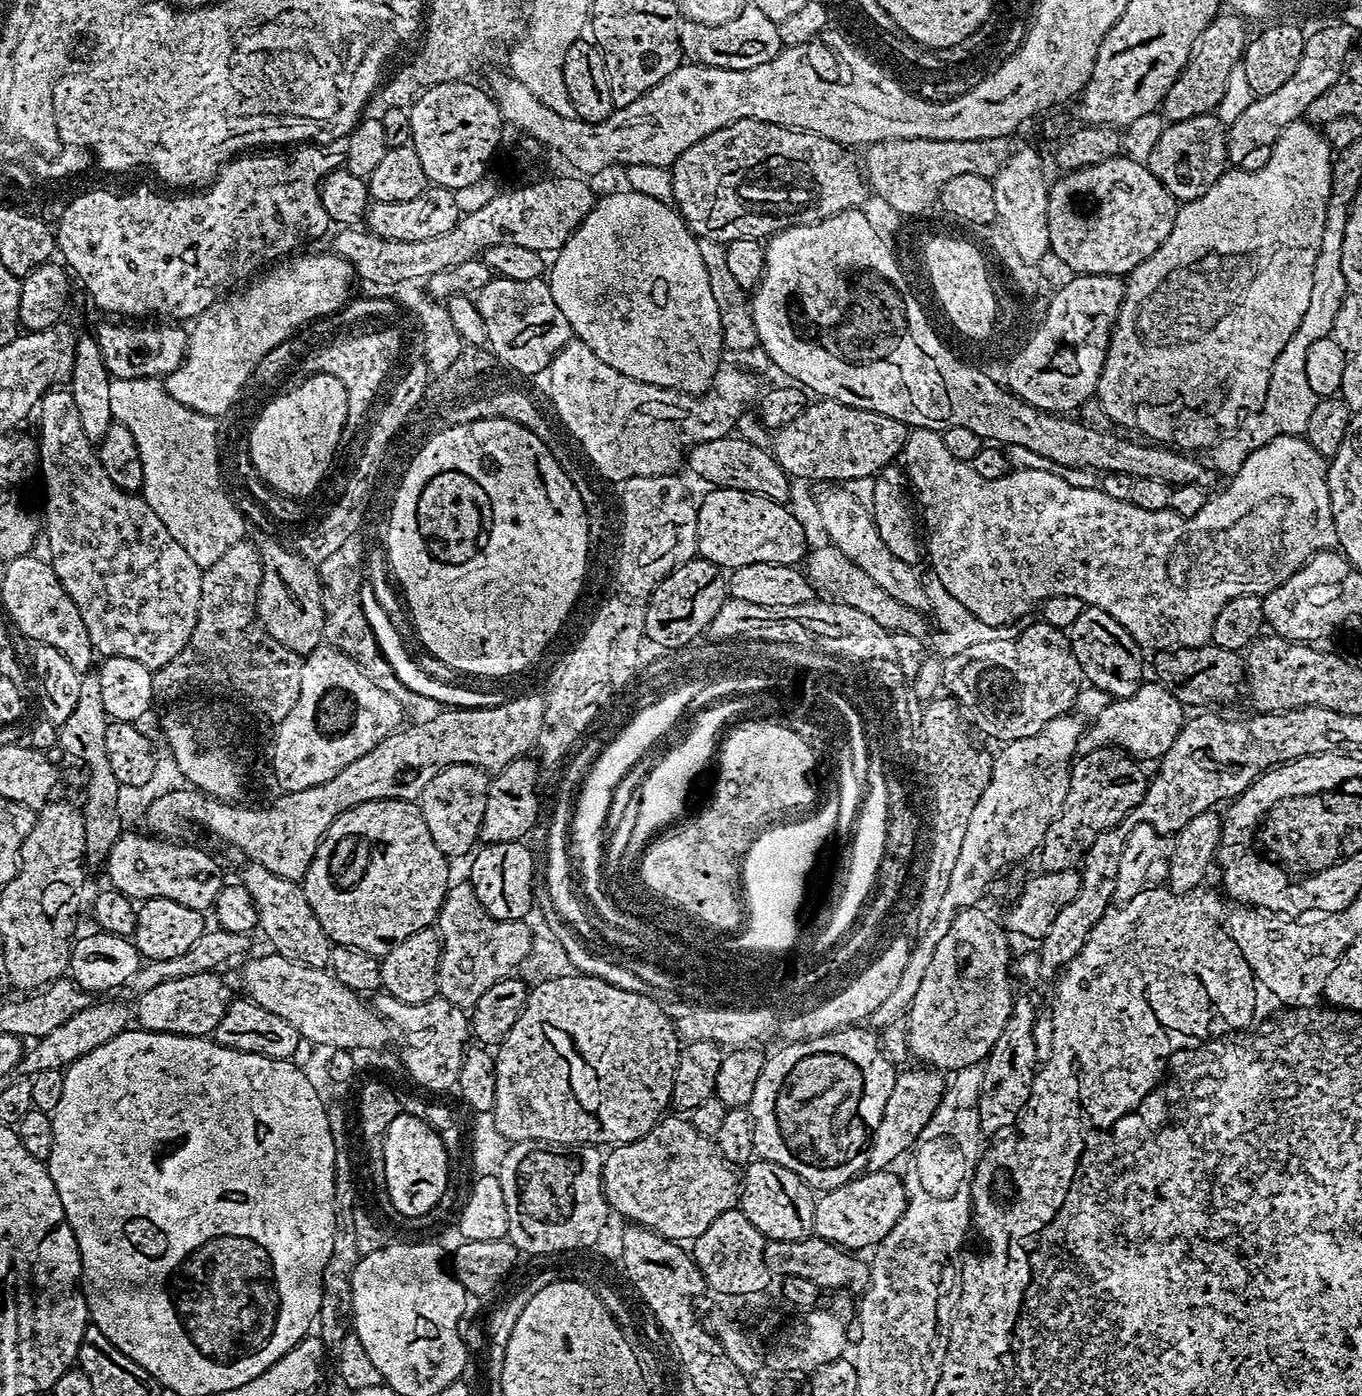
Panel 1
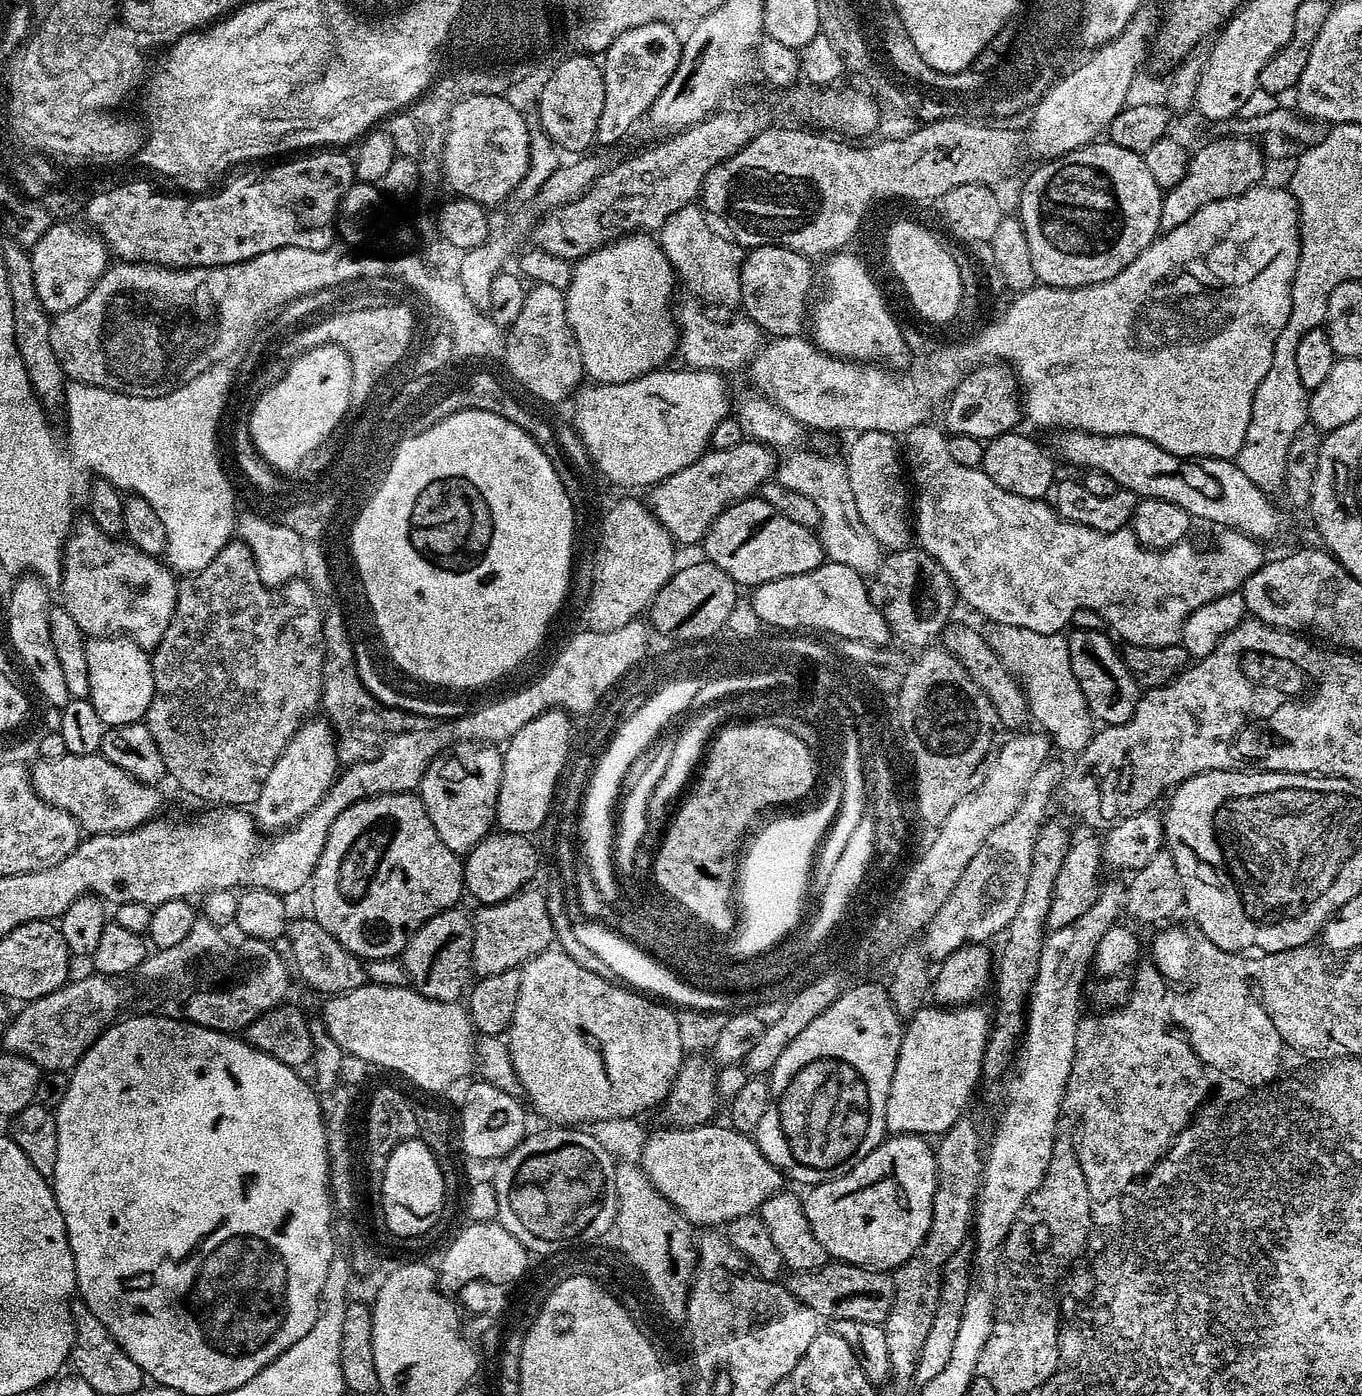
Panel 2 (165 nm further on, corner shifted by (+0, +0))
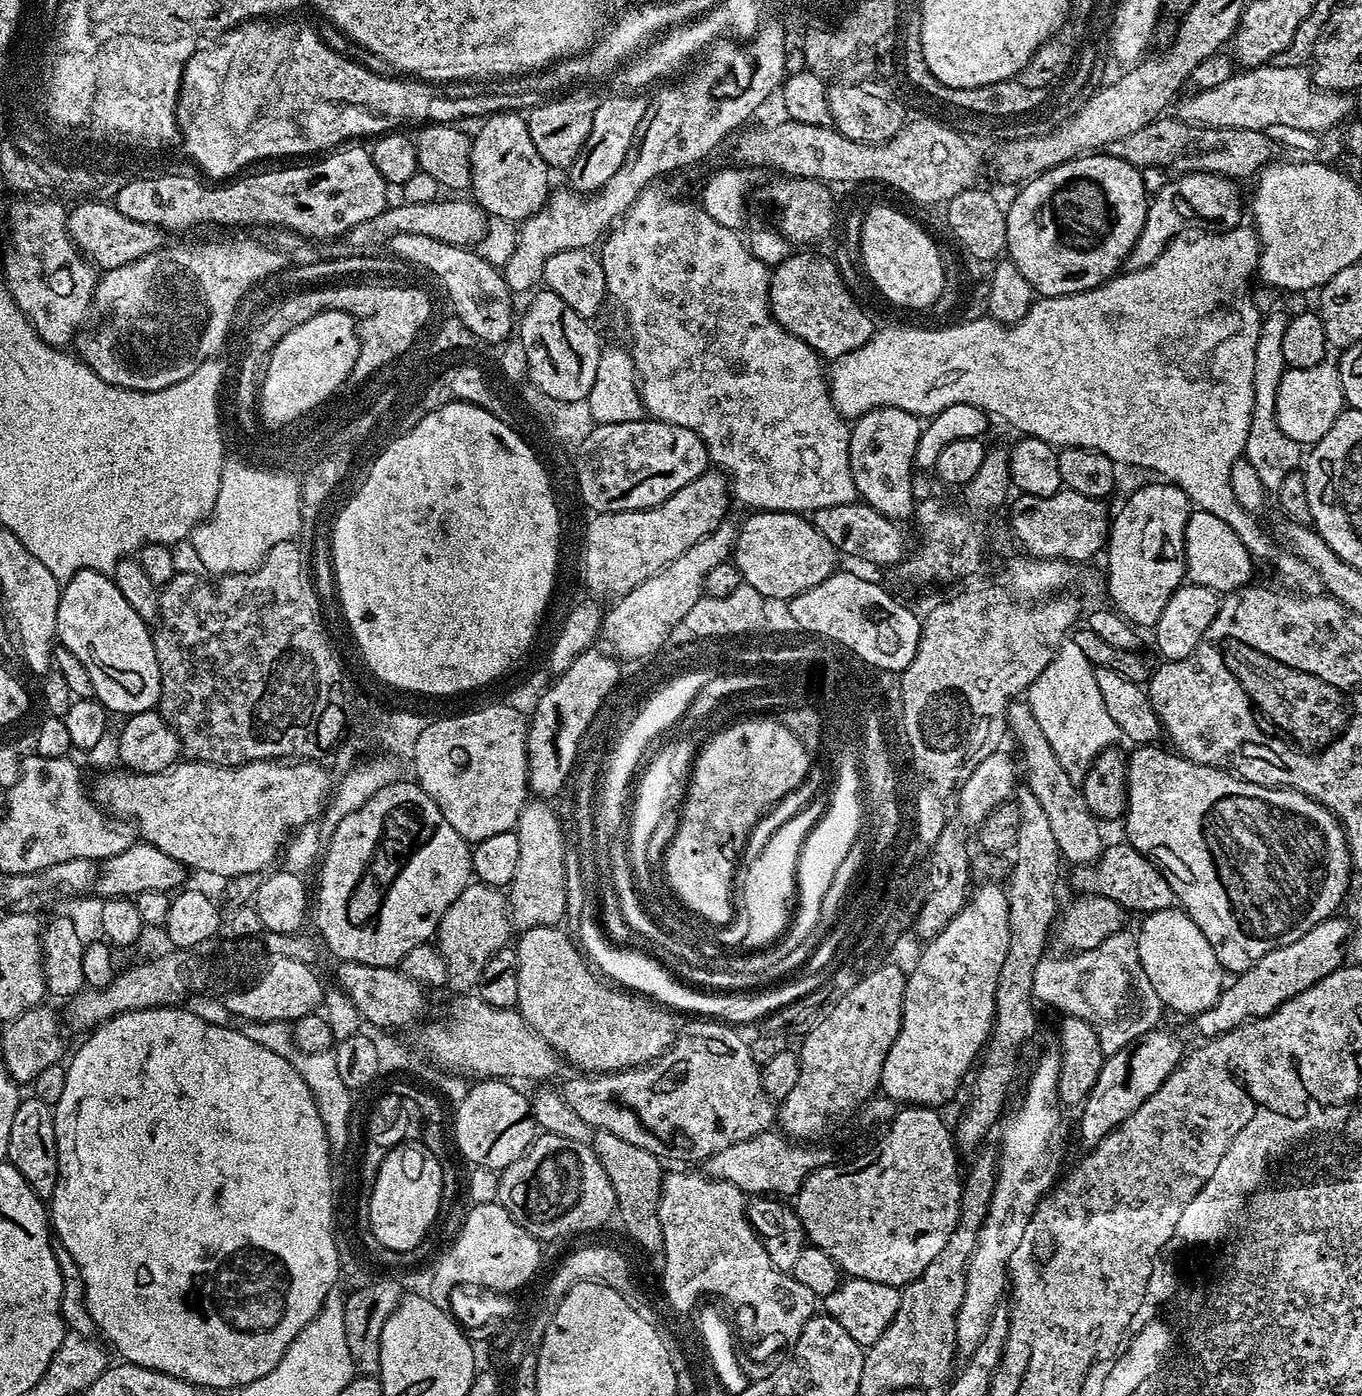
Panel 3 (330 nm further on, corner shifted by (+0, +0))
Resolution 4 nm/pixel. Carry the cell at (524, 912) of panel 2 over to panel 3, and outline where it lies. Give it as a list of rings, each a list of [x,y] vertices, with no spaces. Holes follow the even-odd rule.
[[[542,800],[525,803],[514,829],[518,838],[518,861],[507,897],[512,925],[520,932],[526,929],[555,927],[561,923],[566,910],[566,835],[555,809],[546,804],[549,803]]]

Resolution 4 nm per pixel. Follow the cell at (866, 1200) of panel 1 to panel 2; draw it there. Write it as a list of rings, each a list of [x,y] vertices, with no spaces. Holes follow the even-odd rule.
[[[892,1134],[846,1174],[809,1187],[803,1201],[810,1230],[833,1261],[895,1270],[914,1255],[930,1230],[935,1189],[933,1145],[922,1136]]]

